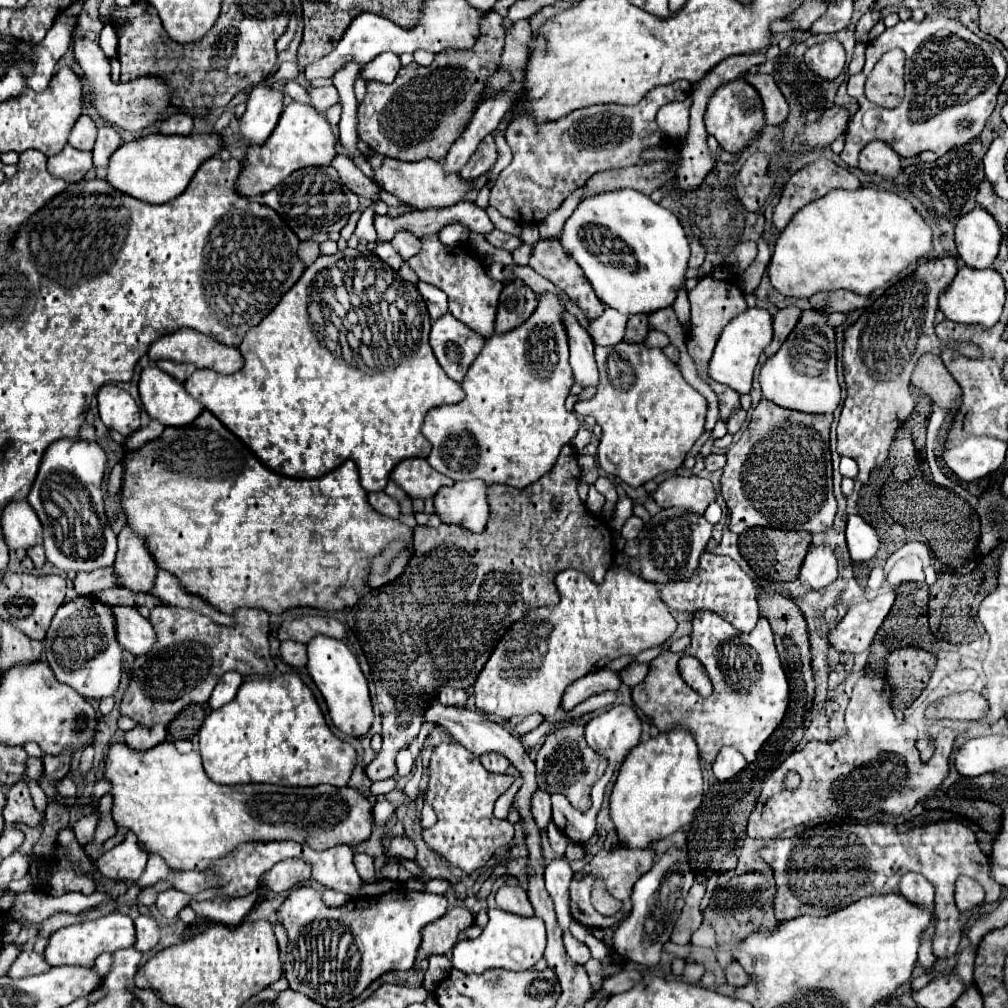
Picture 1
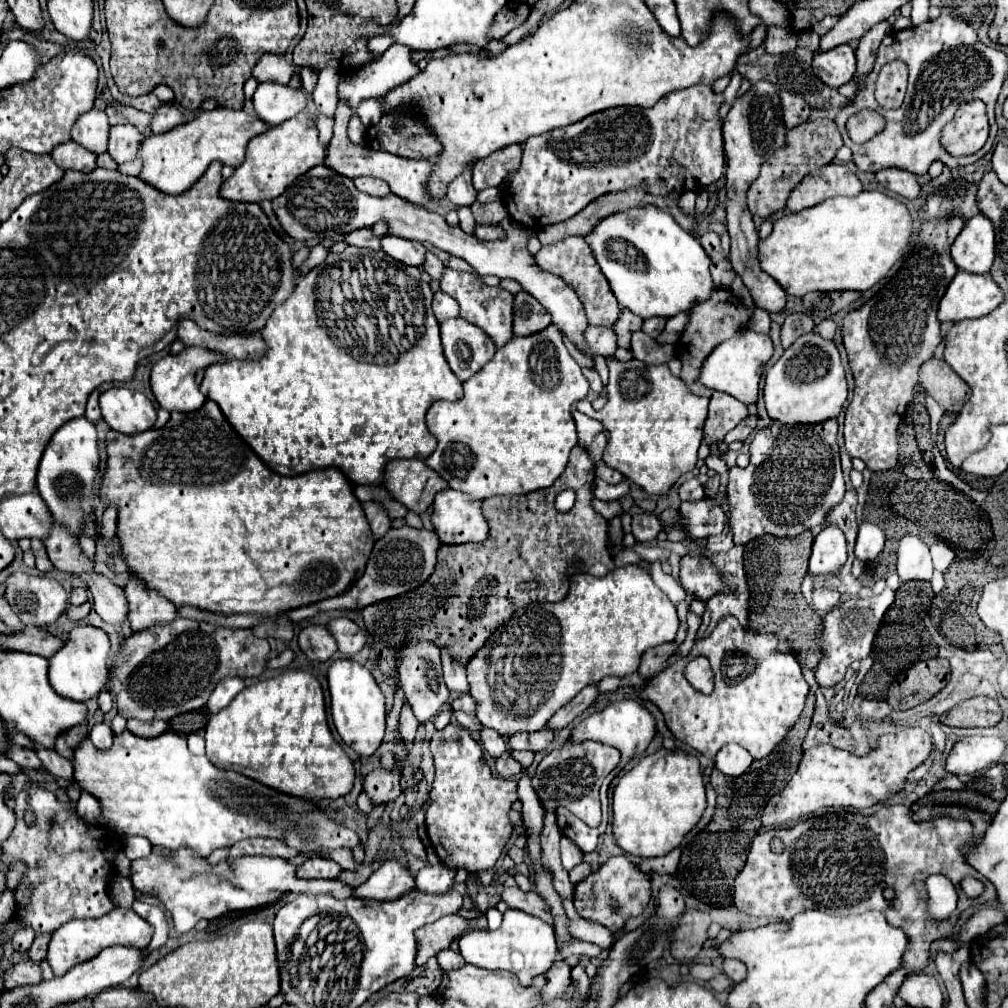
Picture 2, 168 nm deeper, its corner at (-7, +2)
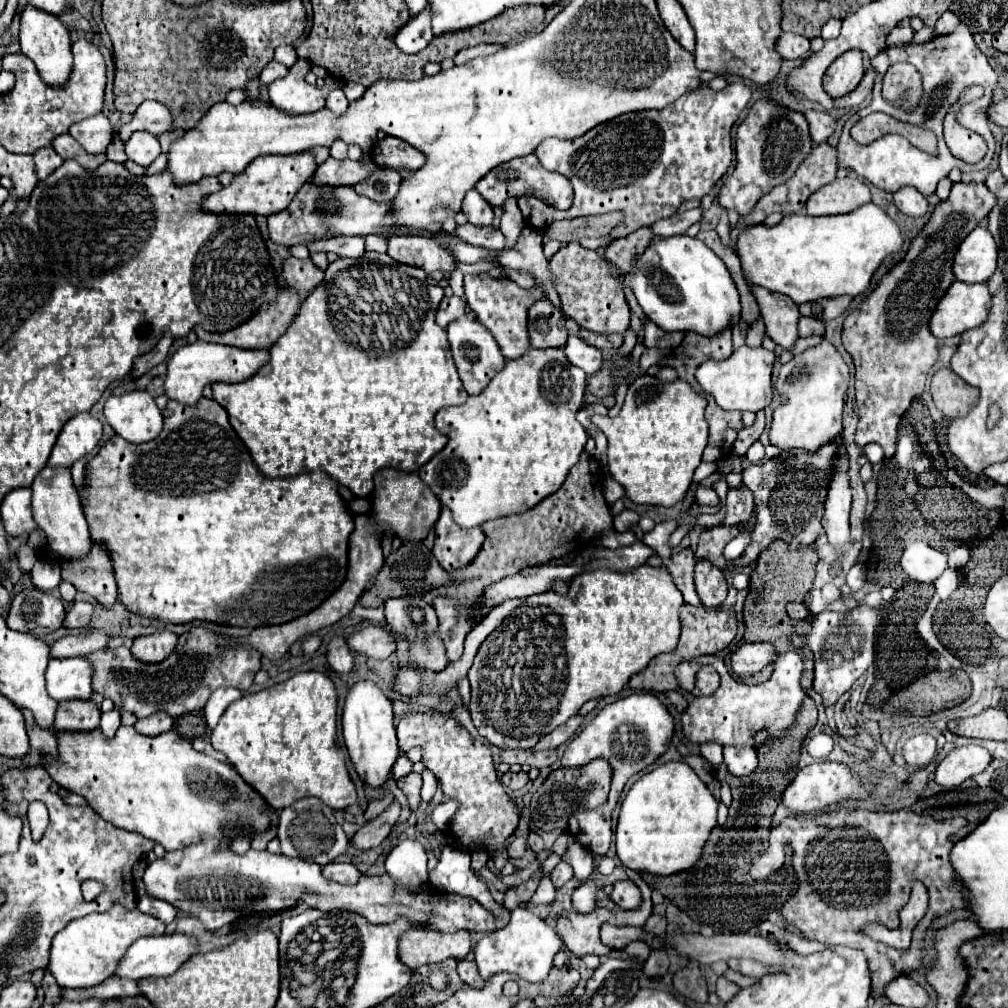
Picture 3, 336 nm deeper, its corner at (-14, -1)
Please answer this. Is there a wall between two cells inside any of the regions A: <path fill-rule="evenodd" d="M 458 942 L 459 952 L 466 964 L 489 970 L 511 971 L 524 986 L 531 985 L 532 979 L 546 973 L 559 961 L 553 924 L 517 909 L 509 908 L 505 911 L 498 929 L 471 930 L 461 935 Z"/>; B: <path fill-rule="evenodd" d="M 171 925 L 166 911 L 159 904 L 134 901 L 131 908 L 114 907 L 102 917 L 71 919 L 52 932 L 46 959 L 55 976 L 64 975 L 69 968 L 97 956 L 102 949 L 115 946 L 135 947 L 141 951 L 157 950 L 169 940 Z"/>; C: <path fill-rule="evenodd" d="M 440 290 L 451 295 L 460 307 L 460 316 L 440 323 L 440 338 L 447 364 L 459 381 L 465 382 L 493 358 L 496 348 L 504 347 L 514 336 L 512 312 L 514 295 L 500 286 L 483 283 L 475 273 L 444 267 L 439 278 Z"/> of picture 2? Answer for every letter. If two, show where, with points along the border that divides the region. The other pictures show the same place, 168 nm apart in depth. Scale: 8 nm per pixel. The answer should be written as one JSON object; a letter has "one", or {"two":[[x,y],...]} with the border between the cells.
{"A":"one","B":{"two":[[130,908],[153,929],[147,949]]},"C":{"two":[[460,316],[478,326],[491,339],[495,348]]}}

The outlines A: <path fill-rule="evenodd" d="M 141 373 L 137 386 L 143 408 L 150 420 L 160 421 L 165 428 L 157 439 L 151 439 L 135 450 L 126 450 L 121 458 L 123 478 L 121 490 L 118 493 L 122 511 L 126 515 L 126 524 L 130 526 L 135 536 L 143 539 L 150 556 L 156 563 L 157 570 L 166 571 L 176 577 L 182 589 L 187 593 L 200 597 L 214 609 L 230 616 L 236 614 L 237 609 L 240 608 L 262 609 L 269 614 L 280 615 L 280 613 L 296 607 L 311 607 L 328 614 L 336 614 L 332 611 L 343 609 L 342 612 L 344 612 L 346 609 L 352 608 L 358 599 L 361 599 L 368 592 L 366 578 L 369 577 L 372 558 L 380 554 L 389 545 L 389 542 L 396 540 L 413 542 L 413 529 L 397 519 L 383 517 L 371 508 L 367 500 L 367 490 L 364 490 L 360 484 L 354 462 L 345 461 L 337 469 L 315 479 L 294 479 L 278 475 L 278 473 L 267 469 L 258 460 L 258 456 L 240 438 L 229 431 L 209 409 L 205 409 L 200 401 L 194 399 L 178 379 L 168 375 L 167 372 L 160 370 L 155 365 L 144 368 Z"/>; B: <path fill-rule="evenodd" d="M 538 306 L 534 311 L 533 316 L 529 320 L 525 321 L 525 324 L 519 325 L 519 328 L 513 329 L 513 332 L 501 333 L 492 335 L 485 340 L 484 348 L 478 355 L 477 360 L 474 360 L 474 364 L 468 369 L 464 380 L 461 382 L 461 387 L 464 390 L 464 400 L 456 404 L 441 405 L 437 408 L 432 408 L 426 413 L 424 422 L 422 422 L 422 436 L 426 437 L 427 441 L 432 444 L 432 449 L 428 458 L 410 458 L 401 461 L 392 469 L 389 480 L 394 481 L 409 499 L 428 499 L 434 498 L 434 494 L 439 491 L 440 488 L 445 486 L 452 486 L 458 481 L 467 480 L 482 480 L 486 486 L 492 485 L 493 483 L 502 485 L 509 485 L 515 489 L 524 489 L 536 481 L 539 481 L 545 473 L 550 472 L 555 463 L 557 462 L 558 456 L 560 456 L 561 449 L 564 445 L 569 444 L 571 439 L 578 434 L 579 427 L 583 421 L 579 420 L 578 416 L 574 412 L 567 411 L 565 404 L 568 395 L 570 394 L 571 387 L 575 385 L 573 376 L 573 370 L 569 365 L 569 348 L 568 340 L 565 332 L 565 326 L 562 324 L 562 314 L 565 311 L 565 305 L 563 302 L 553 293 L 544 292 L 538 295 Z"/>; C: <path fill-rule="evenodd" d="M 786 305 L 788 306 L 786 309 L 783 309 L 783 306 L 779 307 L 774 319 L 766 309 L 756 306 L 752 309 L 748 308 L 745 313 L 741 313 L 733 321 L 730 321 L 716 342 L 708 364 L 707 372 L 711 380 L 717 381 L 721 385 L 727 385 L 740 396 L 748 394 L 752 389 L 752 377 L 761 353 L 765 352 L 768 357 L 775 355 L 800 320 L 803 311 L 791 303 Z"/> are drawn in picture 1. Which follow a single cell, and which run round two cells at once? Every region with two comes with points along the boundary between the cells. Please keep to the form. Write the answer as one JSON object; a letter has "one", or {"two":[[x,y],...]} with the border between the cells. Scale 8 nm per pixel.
{"A":{"two":[[204,409],[188,424],[165,426]]},"B":{"two":[[426,458],[425,460],[431,466],[454,482]]},"C":{"two":[[773,319],[772,337],[765,347],[765,351]]}}

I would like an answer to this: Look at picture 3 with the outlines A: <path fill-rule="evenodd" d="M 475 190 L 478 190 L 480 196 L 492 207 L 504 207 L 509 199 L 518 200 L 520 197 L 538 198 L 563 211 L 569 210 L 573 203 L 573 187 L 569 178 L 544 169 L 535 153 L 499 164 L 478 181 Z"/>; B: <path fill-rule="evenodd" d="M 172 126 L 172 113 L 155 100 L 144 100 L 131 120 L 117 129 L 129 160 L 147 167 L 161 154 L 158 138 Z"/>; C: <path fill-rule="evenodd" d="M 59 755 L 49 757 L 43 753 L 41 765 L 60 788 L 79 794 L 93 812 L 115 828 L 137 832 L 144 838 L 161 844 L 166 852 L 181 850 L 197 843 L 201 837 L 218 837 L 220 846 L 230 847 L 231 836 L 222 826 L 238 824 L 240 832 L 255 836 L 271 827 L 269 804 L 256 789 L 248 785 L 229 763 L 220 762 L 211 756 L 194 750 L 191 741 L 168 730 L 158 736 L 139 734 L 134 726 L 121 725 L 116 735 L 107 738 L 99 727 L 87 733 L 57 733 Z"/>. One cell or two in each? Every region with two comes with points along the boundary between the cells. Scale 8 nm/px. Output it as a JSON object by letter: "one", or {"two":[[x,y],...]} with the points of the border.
{"A":"one","B":{"two":[[156,137],[150,131],[139,130],[134,131],[125,143]]},"C":"one"}

